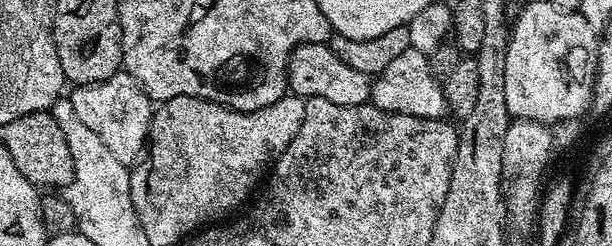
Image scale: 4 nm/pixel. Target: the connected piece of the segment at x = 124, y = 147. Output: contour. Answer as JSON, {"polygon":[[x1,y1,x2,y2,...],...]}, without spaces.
{"polygon":[[118,72,107,80,96,82,90,86,77,86,74,94,68,95,69,103,75,108,75,116,107,144,107,149,115,155,123,165,132,167,133,161,146,149,149,132,154,125,154,103,147,97,137,81,129,74]]}

